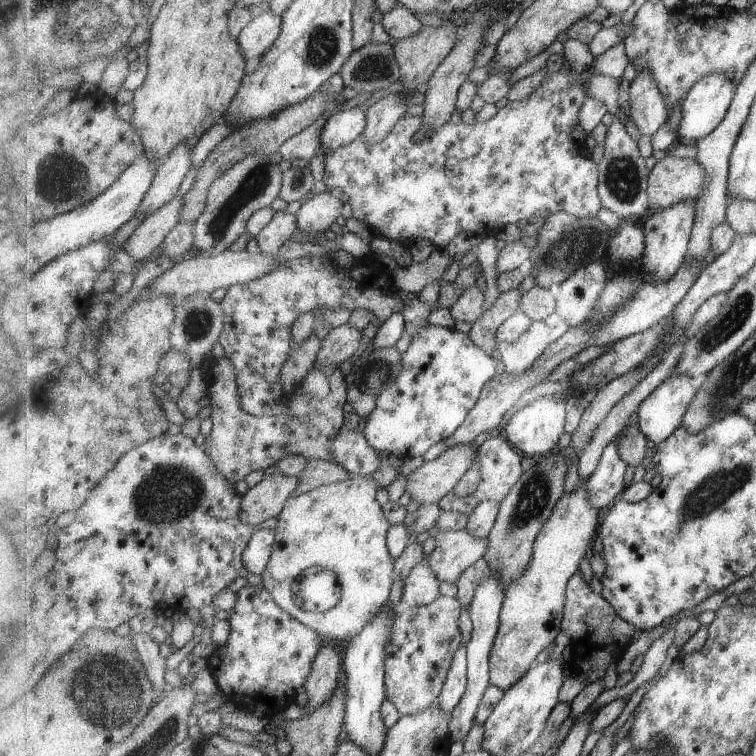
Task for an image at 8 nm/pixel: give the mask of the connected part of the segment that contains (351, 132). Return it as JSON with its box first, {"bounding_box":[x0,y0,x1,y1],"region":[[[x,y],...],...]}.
{"bounding_box":[323,107,367,150],"region":[[[352,107],[342,112],[334,112],[323,128],[324,150],[337,150],[355,142],[367,128],[367,113]]]}

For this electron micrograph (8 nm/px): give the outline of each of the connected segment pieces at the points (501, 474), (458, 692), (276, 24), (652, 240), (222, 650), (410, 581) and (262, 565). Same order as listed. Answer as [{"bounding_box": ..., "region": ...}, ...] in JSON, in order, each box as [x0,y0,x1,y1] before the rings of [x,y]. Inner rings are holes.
[{"bounding_box":[439,432,524,518],"region":[[[497,432],[492,435],[483,445],[477,448],[477,450],[478,464],[482,475],[480,488],[477,488],[474,495],[468,495],[467,497],[458,496],[452,491],[439,502],[444,511],[457,511],[470,518],[474,510],[485,500],[493,500],[499,504],[503,500],[506,500],[506,497],[510,495],[515,484],[518,484],[519,480],[522,479],[524,472],[523,468],[521,468],[521,460],[523,460],[524,455],[510,444],[502,433]]]},{"bounding_box":[437,640,468,714],"region":[[[464,640],[454,655],[454,662],[448,673],[442,695],[438,697],[437,706],[452,714],[467,693],[468,683],[468,651]]]},{"bounding_box":[239,12,282,74],"region":[[[263,12],[256,16],[239,35],[239,46],[247,59],[247,72],[251,74],[260,66],[263,55],[275,44],[281,34],[282,16]]]},{"bounding_box":[643,199,698,283],"region":[[[688,199],[669,209],[651,212],[644,222],[646,248],[643,254],[643,266],[647,274],[647,283],[668,282],[688,258],[690,239],[698,216],[697,200]]]},{"bounding_box":[209,585,325,718],"region":[[[245,585],[237,594],[237,606],[233,608],[228,619],[232,629],[231,637],[224,646],[215,647],[215,652],[221,660],[209,660],[209,666],[213,664],[211,672],[219,690],[238,709],[256,711],[275,718],[275,714],[283,712],[290,703],[295,702],[296,690],[306,684],[314,667],[314,659],[325,642],[314,629],[283,610],[274,600],[272,593],[262,585]]]},{"bounding_box":[402,558,440,607],"region":[[[427,558],[411,570],[404,581],[402,601],[410,607],[419,607],[436,602],[440,596],[440,581],[431,569]]]},{"bounding_box":[243,529,275,575],"region":[[[262,529],[255,532],[243,554],[246,570],[254,575],[262,575],[273,555],[275,542],[275,530]]]}]

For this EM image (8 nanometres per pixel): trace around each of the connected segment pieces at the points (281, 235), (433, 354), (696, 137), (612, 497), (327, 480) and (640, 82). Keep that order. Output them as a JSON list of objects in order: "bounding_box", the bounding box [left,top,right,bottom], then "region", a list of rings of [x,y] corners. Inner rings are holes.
[{"bounding_box":[256,210,299,256],"region":[[[286,210],[277,211],[273,217],[273,220],[256,236],[257,244],[259,244],[261,252],[275,256],[276,254],[279,254],[279,250],[283,248],[283,244],[285,244],[285,242],[295,239],[294,235],[296,233],[299,233],[299,228],[297,226],[297,215],[289,214]]]},{"bounding_box":[363,325,502,460],"region":[[[432,325],[413,333],[411,345],[402,354],[402,360],[404,369],[393,380],[392,386],[378,395],[376,410],[365,420],[363,434],[377,453],[383,456],[396,455],[403,460],[422,457],[437,442],[450,439],[479,403],[487,382],[502,369],[501,361],[477,346],[468,334]]]},{"bounding_box":[677,72,738,144],"region":[[[715,72],[706,75],[695,84],[687,99],[682,102],[682,119],[677,130],[679,140],[695,144],[705,136],[711,135],[726,120],[731,104],[735,99],[738,85],[726,74]]]},{"bounding_box":[586,439,627,510],"region":[[[616,439],[605,448],[597,471],[586,482],[591,503],[597,509],[609,510],[626,491],[625,472],[627,472],[627,464],[622,461]]]},{"bounding_box":[296,459,352,495],"region":[[[312,459],[309,461],[308,468],[303,470],[298,478],[300,479],[300,484],[296,494],[301,495],[338,481],[350,480],[352,476],[338,463]]]},{"bounding_box":[629,71,669,138],"region":[[[636,71],[637,74],[630,84],[630,113],[629,118],[638,127],[642,135],[651,138],[668,122],[669,108],[663,95],[660,92],[657,82],[653,79],[650,71]]]}]

